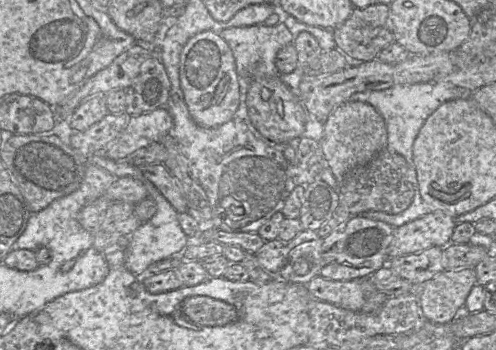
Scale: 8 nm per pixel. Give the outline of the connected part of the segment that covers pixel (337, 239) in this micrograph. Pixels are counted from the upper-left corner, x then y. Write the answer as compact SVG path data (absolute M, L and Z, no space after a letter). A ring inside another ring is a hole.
M351 216L330 235L323 238L323 266L320 276L335 281L350 281L369 277L389 263L388 248L394 236L391 225L362 216Z

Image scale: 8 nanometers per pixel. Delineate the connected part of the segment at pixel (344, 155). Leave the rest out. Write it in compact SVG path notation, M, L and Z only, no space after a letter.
M348 99L329 114L323 122L320 145L338 183L355 167L368 163L379 152L387 148L387 127L381 113L371 104Z

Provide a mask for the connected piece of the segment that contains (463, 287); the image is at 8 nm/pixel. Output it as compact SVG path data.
M474 267L446 269L420 287L420 306L424 318L446 324L458 317L477 283Z

